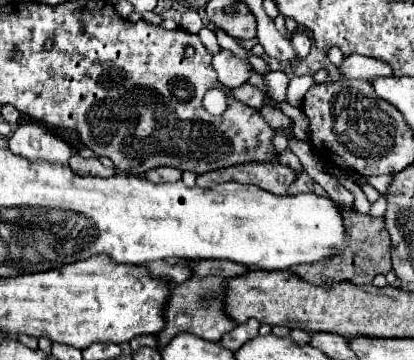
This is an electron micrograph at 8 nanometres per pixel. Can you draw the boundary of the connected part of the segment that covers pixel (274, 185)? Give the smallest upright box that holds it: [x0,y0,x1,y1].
[197,163,295,195]

